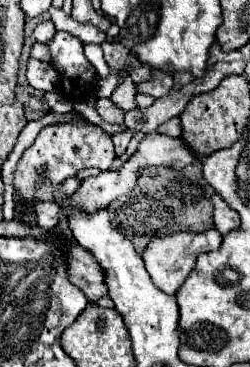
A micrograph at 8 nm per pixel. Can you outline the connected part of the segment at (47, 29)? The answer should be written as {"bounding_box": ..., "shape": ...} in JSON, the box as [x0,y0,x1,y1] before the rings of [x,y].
{"bounding_box":[34,21,56,43],"shape":[[[42,21],[42,23],[38,23],[36,29],[34,29],[34,37],[36,37],[40,43],[50,41],[50,37],[52,37],[54,33],[56,33],[56,29],[54,29],[54,23],[52,23],[52,21]]]}

